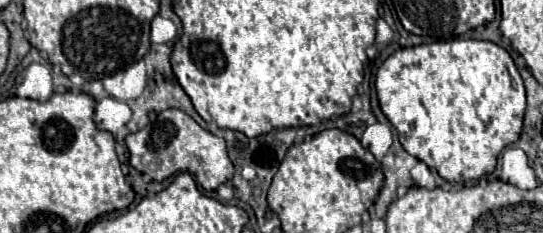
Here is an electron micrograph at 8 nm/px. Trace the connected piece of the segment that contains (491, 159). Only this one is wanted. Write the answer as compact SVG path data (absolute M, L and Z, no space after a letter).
M464 37L439 40L431 44L401 48L391 54L377 72L377 96L383 114L399 132L403 148L437 170L441 178L449 182L477 180L491 174L497 164L499 152L517 142L523 116L525 116L525 88L523 78L511 58L511 54L489 40Z

